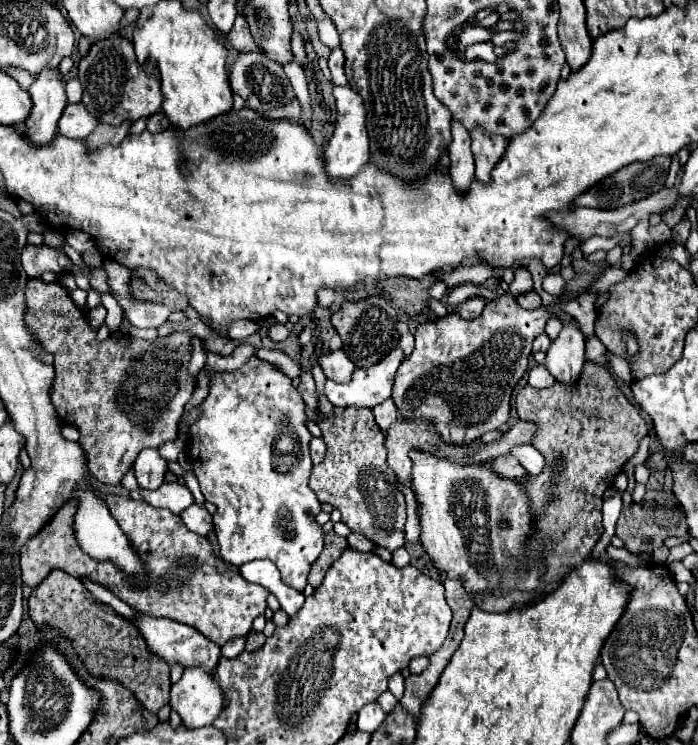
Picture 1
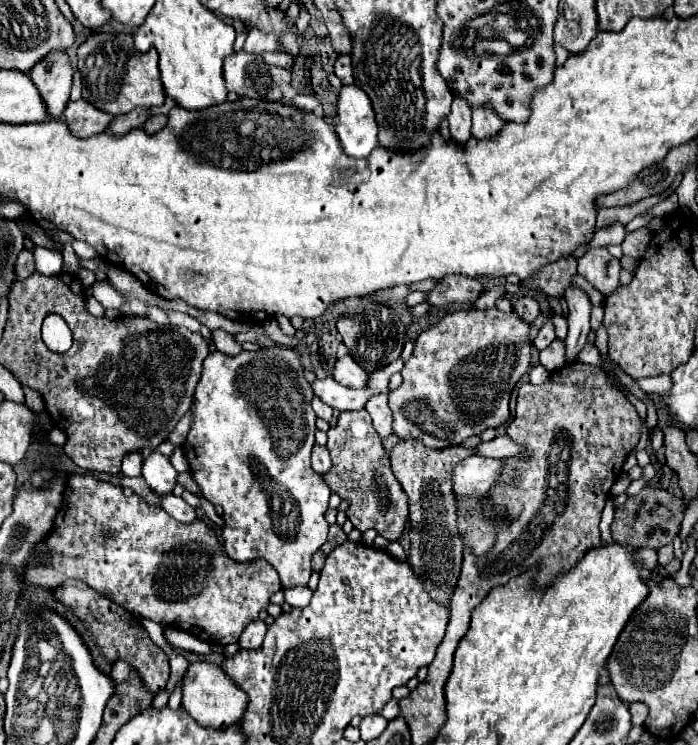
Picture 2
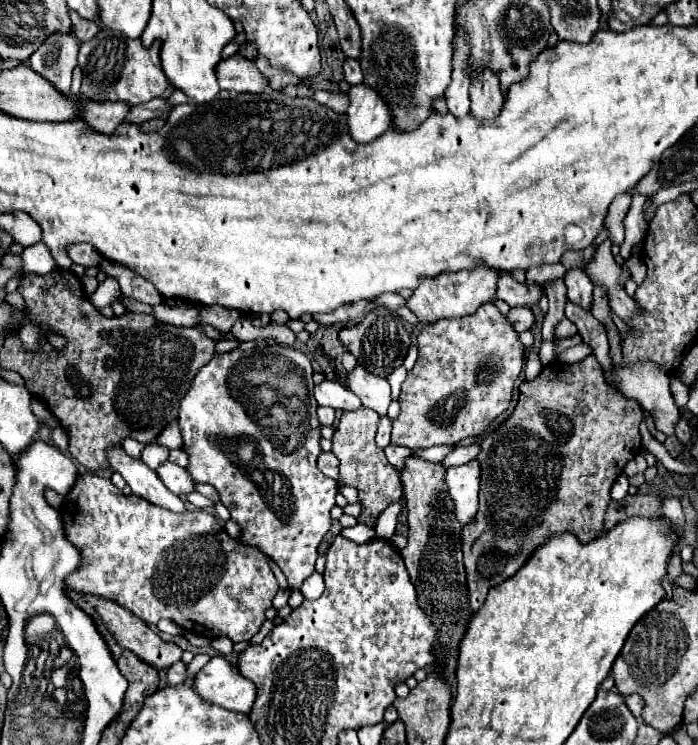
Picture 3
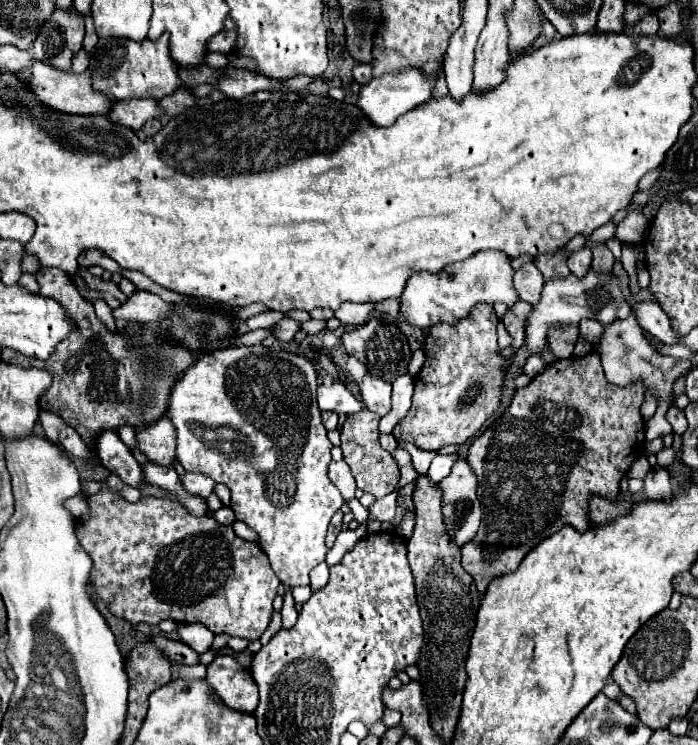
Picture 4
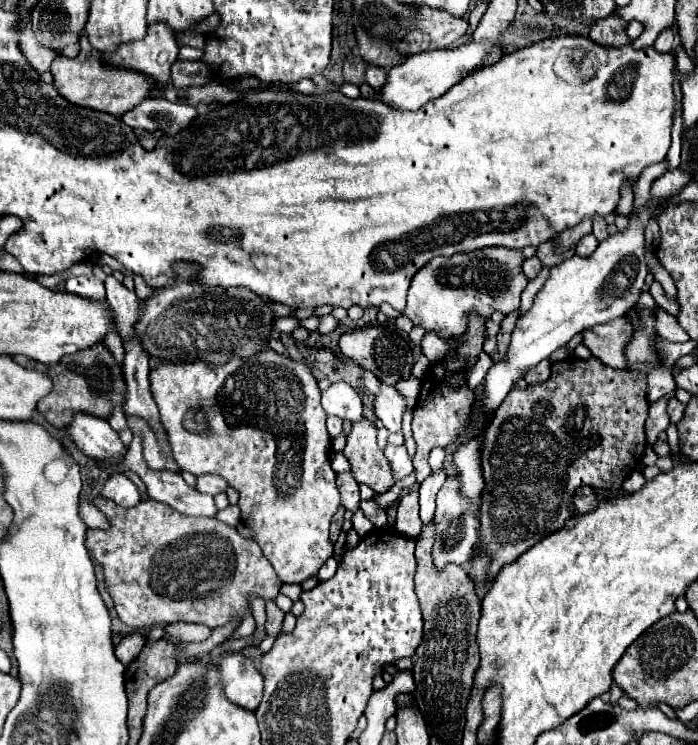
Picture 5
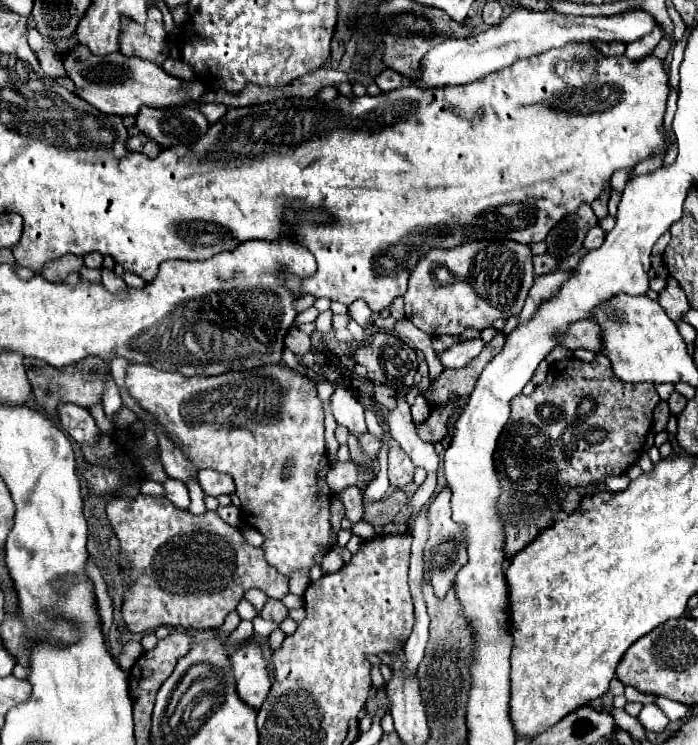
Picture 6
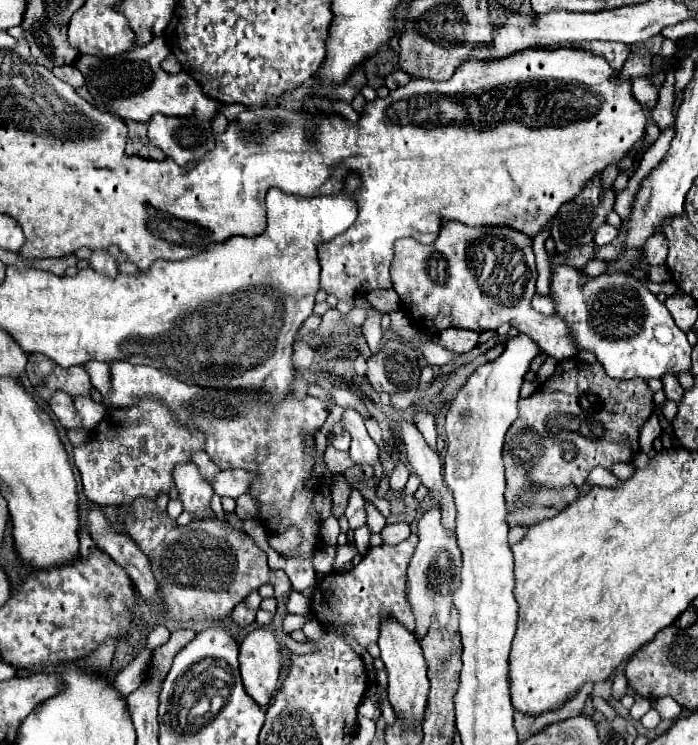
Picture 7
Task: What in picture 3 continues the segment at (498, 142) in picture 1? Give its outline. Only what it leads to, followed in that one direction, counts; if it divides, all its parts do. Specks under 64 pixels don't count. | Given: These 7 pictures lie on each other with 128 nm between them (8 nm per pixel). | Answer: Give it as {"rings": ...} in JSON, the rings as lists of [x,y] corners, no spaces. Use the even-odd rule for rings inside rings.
{"rings":[[[482,72],[470,86],[472,116],[478,120],[492,120],[504,106],[504,94],[492,72]]]}

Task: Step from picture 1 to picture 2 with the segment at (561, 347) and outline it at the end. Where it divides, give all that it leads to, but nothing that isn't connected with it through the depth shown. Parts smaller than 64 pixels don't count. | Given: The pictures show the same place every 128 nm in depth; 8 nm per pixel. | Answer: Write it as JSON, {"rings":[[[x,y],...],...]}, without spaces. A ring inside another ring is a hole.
{"rings":[[[568,288],[564,292],[566,302],[568,302],[568,336],[564,338],[566,346],[566,360],[574,362],[578,352],[584,348],[590,332],[590,308],[592,302],[584,290],[578,288]]]}

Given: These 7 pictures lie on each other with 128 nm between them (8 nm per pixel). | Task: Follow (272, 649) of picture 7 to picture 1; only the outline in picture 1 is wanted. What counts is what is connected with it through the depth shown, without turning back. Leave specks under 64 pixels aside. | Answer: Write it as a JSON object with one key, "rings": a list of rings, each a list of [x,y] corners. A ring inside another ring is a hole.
{"rings":[[[186,668],[182,678],[172,684],[170,708],[182,718],[186,728],[210,726],[224,706],[224,694],[220,692],[216,680],[206,676],[198,668]]]}

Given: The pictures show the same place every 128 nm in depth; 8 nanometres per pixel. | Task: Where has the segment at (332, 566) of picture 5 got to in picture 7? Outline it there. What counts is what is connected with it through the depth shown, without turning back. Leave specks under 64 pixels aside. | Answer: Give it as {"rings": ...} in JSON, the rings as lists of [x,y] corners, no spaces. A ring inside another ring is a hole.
{"rings":[[[344,544],[344,546],[338,546],[336,548],[336,558],[334,558],[334,570],[342,570],[342,566],[346,564],[346,562],[350,562],[352,558],[356,556],[356,546],[352,546],[352,544]]]}

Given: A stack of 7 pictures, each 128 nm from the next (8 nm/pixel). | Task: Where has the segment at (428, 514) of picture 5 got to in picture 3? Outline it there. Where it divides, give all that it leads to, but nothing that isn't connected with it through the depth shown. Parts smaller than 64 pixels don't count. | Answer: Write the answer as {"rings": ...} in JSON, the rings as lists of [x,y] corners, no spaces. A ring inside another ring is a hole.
{"rings":[[[470,444],[470,446],[458,446],[456,450],[452,450],[444,460],[442,464],[448,468],[448,466],[458,466],[460,462],[466,464],[470,460],[474,460],[476,456],[480,454],[480,444]]]}

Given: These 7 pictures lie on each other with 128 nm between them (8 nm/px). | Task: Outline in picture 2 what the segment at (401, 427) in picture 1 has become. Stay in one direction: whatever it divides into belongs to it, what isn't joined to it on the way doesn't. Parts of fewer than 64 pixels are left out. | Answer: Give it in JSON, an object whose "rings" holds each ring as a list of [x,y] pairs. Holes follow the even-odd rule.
{"rings":[[[398,440],[398,444],[390,450],[390,466],[400,482],[402,490],[408,496],[410,506],[410,556],[408,562],[422,576],[424,588],[428,594],[448,604],[450,596],[456,588],[456,580],[462,564],[462,546],[456,536],[456,510],[454,510],[454,482],[452,472],[456,464],[468,456],[478,454],[476,448],[452,446],[452,448],[426,448],[420,440]]]}

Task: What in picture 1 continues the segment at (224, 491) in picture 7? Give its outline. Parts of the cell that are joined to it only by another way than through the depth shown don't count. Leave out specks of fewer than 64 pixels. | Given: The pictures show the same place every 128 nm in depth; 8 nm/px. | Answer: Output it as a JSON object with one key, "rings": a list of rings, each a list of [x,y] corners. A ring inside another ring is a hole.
{"rings":[[[152,448],[142,450],[132,468],[138,480],[138,486],[144,490],[156,490],[164,482],[164,472],[168,470],[166,460],[158,454],[158,450],[152,450]]]}

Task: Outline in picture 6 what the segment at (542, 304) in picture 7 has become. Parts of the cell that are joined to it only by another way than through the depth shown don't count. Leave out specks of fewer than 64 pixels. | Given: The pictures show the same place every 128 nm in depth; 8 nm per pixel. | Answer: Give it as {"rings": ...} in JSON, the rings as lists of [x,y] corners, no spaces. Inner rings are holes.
{"rings":[[[568,270],[568,272],[550,272],[550,274],[544,274],[544,276],[536,276],[534,286],[530,288],[530,294],[526,298],[524,310],[520,312],[520,322],[530,320],[534,316],[534,312],[538,310],[540,302],[550,298],[552,294],[556,294],[558,288],[562,286],[562,282],[566,282],[570,276],[572,276],[572,270]]]}

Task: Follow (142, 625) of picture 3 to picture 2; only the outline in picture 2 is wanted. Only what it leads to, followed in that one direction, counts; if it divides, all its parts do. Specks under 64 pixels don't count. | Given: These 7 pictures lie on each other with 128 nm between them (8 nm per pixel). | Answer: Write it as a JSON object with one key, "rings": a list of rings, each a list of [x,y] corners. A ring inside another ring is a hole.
{"rings":[[[64,580],[64,584],[60,584],[54,590],[54,598],[58,602],[62,602],[64,606],[68,606],[80,620],[82,624],[88,628],[88,632],[94,636],[100,652],[110,660],[124,660],[128,662],[140,676],[144,688],[148,688],[150,694],[158,694],[160,690],[166,688],[168,682],[168,674],[170,674],[170,664],[168,664],[168,656],[162,652],[162,648],[158,648],[148,632],[144,630],[144,626],[124,608],[120,608],[116,602],[104,598],[100,592],[92,590],[90,586],[86,586],[80,580]]]}

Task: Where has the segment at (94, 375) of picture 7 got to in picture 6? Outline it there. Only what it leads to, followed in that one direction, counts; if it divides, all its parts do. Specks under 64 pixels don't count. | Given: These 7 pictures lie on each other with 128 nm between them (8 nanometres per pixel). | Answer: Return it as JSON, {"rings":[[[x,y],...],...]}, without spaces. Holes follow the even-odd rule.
{"rings":[[[110,382],[104,390],[104,398],[102,398],[102,406],[104,406],[104,412],[108,416],[108,420],[114,420],[118,410],[122,408],[122,400],[120,400],[120,394],[118,394],[118,386],[114,382]]]}

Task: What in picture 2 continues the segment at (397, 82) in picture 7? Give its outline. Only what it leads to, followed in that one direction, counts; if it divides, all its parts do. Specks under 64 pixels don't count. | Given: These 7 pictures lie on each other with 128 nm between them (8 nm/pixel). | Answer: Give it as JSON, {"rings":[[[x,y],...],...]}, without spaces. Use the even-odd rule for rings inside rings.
{"rings":[[[340,54],[334,64],[334,74],[342,80],[342,84],[354,84],[354,72],[348,54]]]}

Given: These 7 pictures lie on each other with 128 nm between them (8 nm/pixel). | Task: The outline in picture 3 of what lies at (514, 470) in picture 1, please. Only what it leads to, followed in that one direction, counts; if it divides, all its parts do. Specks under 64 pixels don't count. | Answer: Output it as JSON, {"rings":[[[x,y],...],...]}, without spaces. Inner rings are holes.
{"rings":[[[472,460],[462,466],[452,466],[446,472],[448,492],[456,504],[456,518],[464,526],[474,520],[478,510],[480,490],[480,462]]]}

